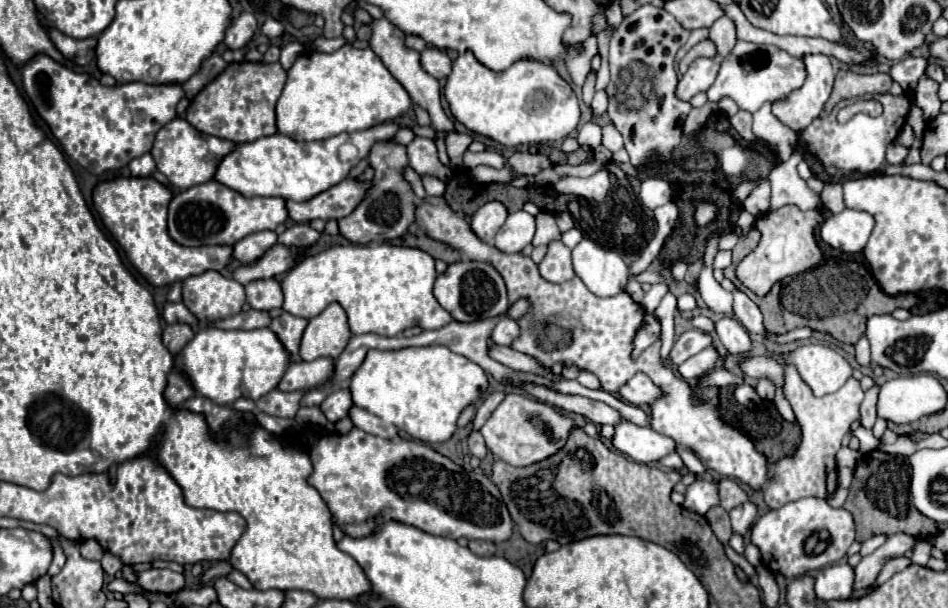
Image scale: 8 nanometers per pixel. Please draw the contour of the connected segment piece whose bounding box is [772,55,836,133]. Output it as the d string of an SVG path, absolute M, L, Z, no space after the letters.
M808 55L804 57L804 63L808 71L804 87L794 91L788 99L776 101L772 105L772 113L780 119L780 123L796 133L806 129L814 119L818 119L824 103L832 93L836 75L826 55Z

